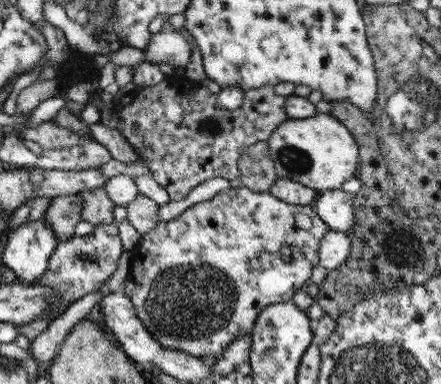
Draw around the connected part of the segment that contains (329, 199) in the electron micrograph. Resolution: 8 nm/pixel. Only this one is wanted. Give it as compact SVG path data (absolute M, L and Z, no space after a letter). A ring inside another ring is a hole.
M341 189L323 191L315 202L315 213L333 231L347 233L355 223L352 196Z

